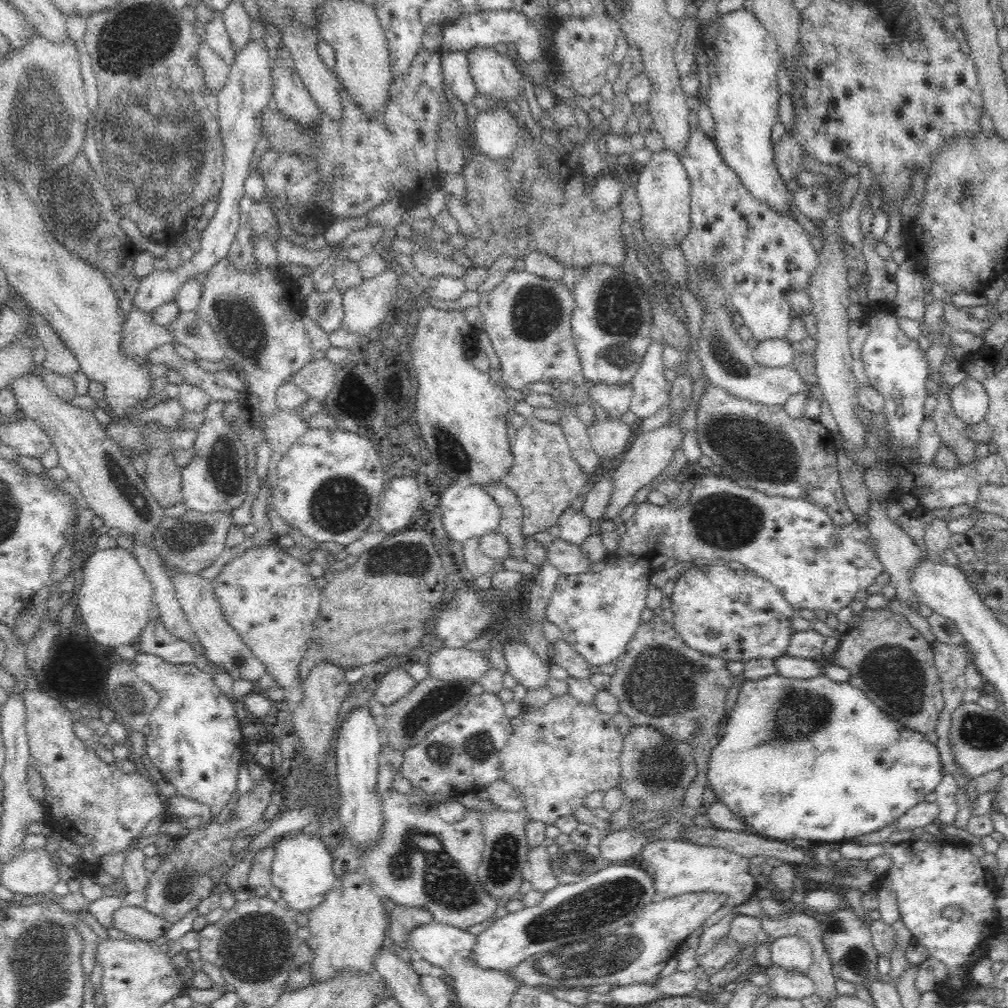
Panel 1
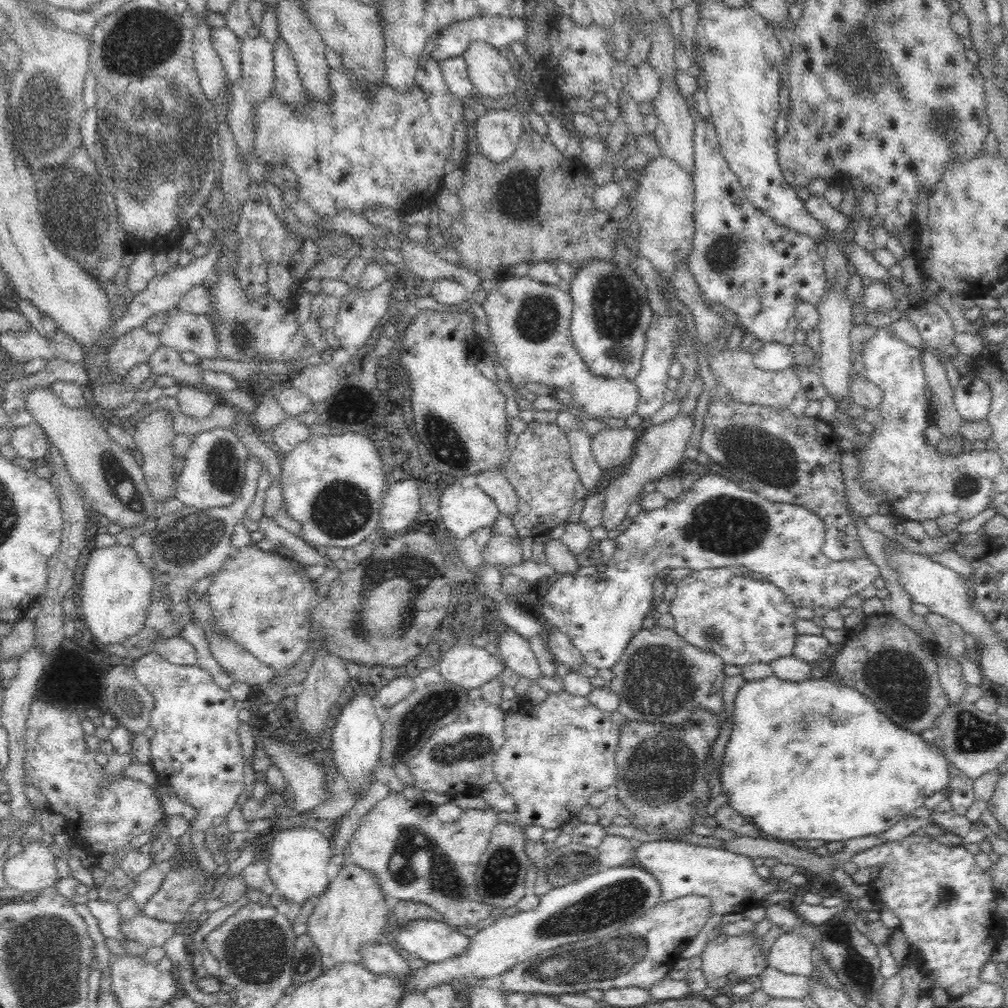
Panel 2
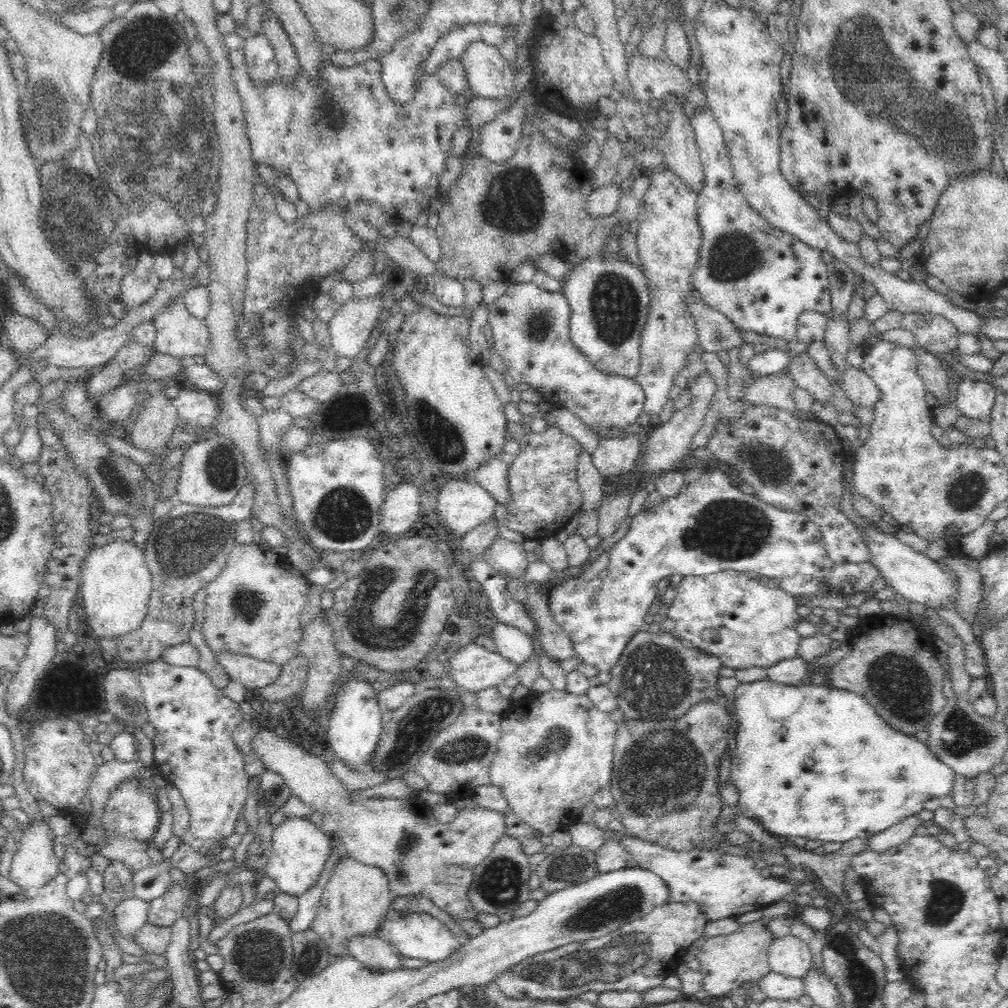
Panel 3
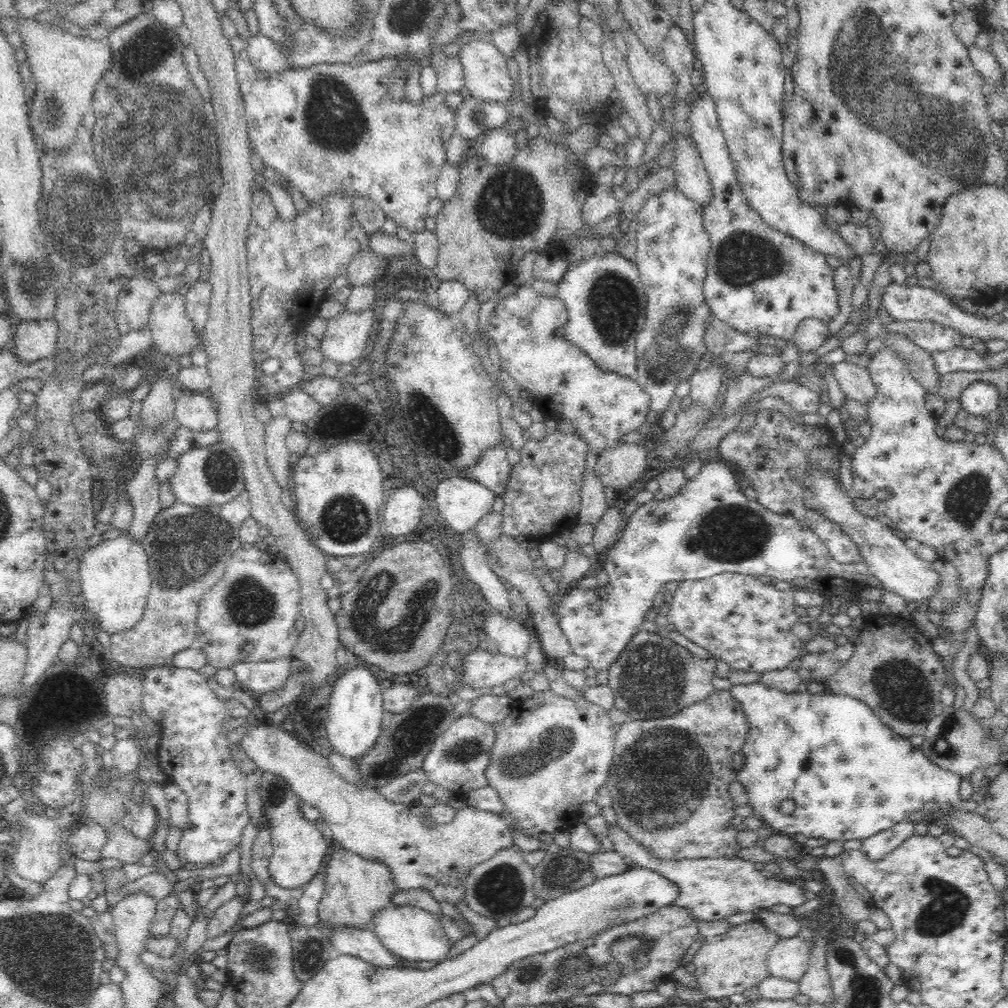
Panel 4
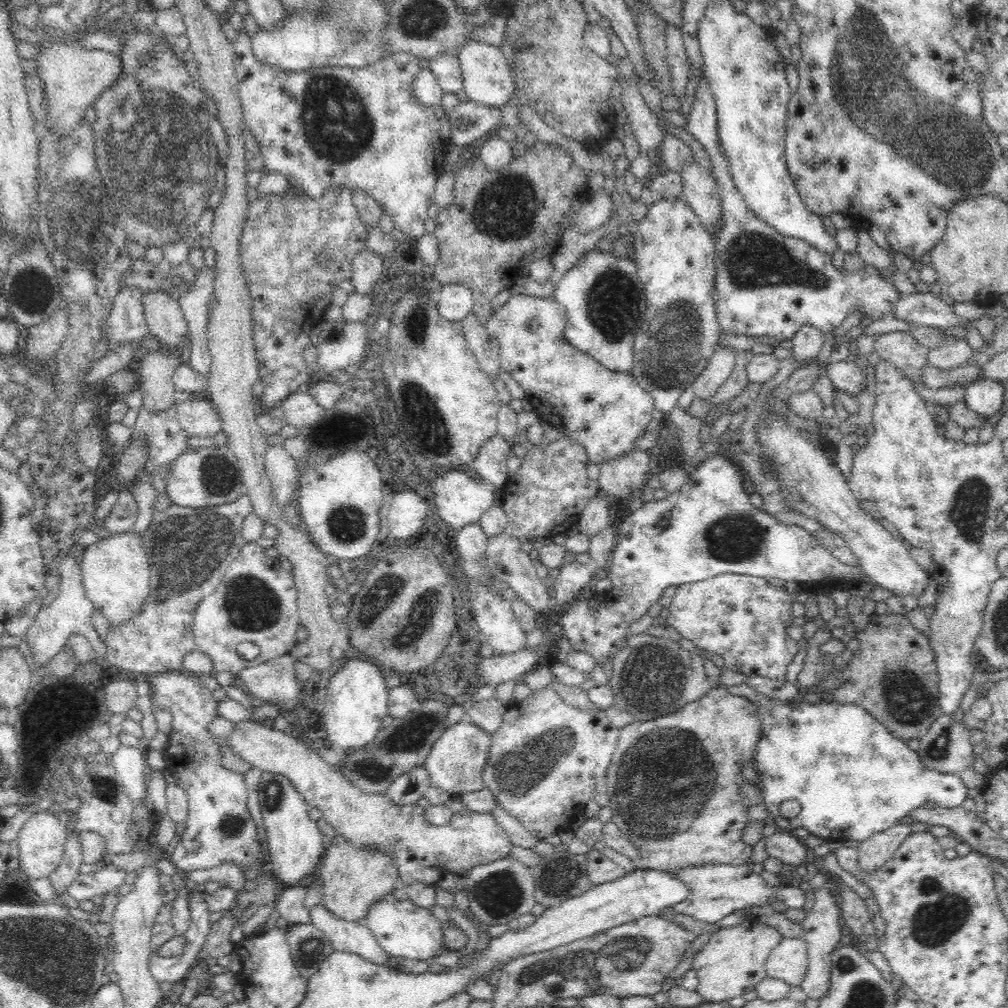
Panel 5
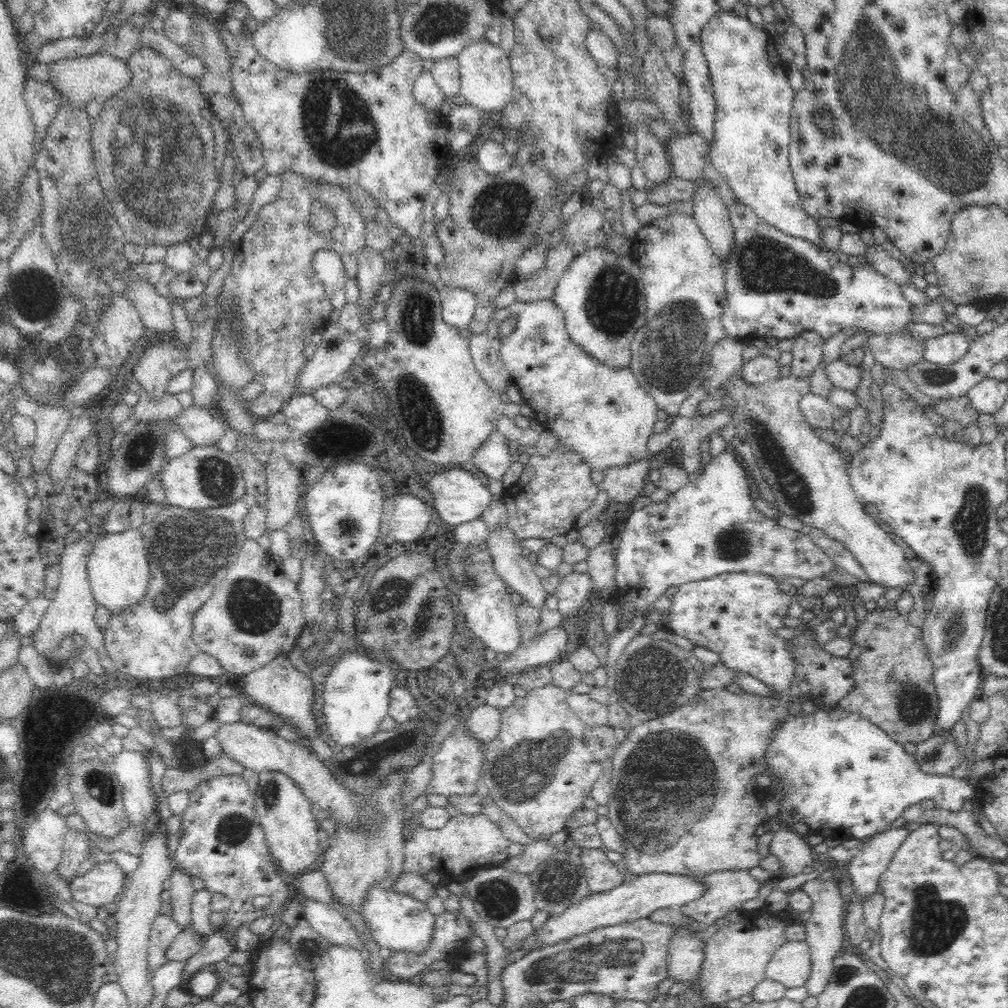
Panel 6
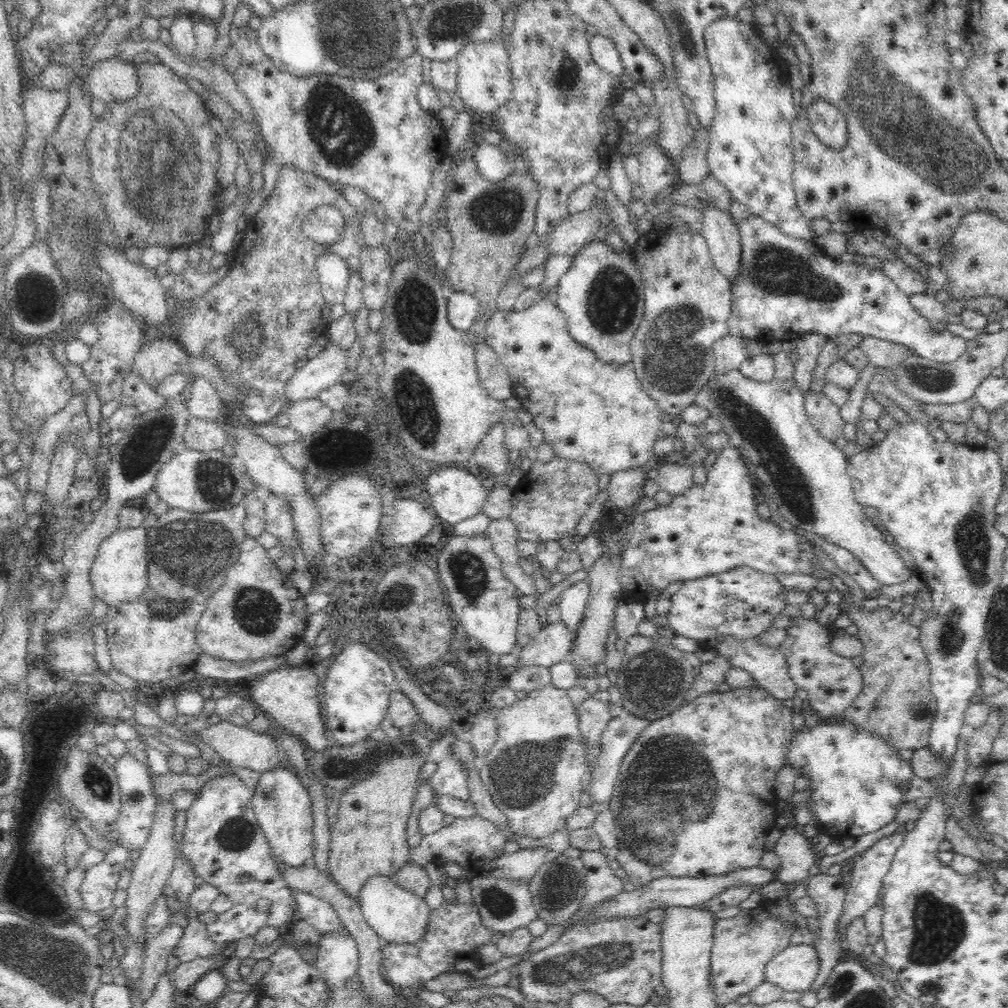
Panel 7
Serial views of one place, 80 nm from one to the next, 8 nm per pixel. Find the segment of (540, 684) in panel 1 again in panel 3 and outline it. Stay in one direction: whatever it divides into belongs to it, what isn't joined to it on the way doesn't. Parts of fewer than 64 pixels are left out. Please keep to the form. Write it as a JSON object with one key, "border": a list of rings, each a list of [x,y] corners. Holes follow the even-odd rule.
{"border":[[[494,618],[490,626],[489,636],[498,648],[498,653],[518,666],[530,658],[536,643],[535,639],[523,630],[504,624],[497,618]]]}

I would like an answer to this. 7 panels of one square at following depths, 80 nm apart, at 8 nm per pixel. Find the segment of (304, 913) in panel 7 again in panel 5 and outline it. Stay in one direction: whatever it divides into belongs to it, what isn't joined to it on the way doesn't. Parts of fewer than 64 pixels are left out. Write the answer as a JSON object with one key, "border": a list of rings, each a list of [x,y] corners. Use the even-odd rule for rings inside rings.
{"border":[[[322,903],[316,904],[316,907],[309,911],[309,918],[310,924],[326,936],[333,949],[352,952],[370,961],[374,966],[389,965],[391,959],[376,943],[368,928],[340,919]]]}

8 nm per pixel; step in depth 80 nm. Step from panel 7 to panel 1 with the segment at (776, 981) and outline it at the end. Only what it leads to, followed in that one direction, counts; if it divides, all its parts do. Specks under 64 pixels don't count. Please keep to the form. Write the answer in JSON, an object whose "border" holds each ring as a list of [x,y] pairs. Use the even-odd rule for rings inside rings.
{"border":[[[782,936],[772,944],[772,965],[807,974],[812,966],[812,948],[798,936]]]}

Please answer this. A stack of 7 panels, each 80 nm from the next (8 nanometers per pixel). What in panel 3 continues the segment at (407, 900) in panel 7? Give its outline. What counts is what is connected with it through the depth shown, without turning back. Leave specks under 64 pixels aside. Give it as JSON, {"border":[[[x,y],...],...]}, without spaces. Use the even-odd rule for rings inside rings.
{"border":[[[400,912],[396,918],[385,916],[378,934],[382,940],[390,944],[403,957],[403,959],[418,959],[429,963],[437,963],[448,959],[448,956],[457,952],[460,942],[454,934],[438,918],[424,912]]]}

